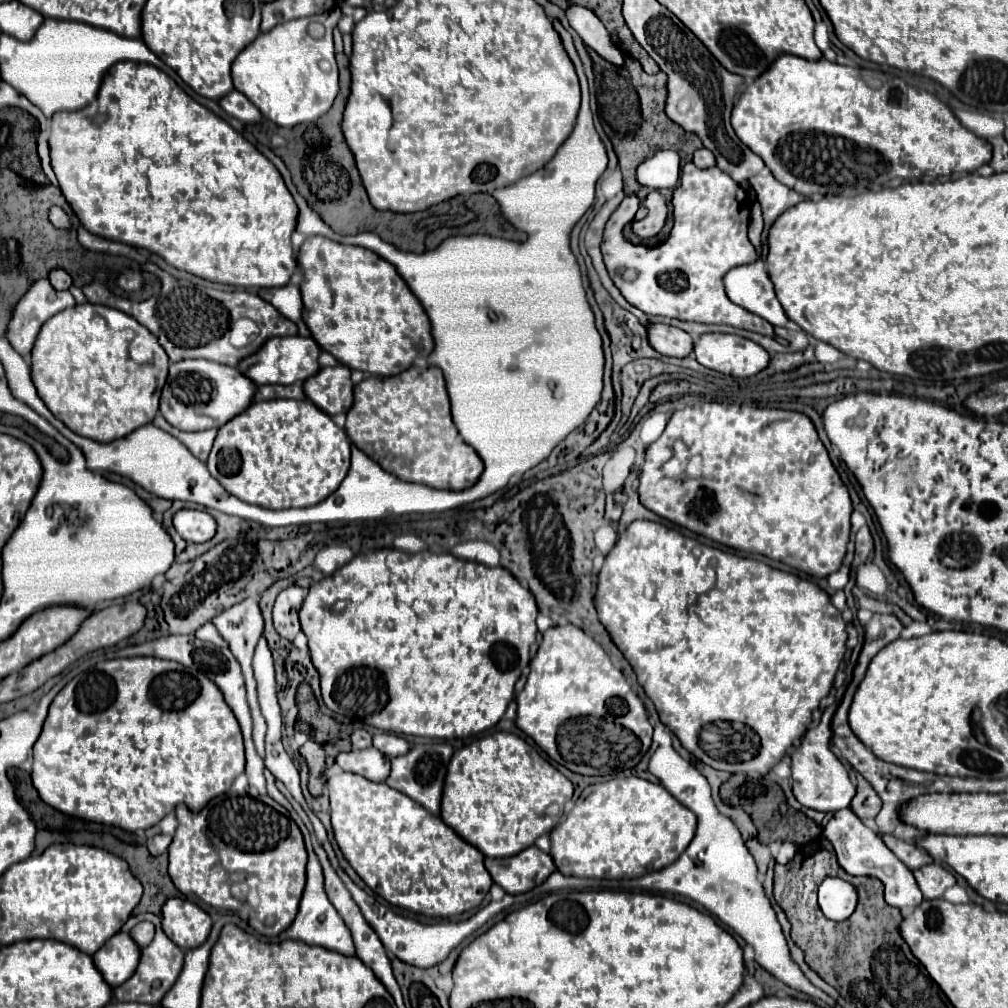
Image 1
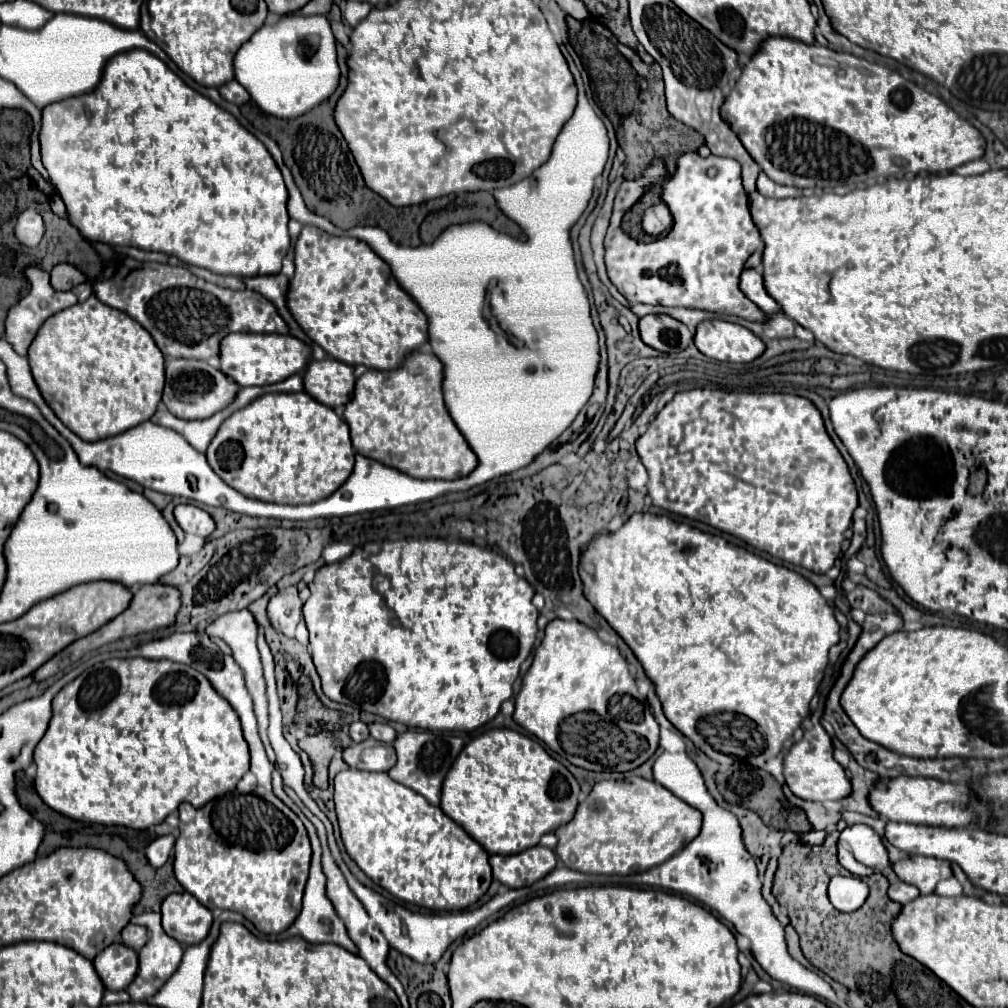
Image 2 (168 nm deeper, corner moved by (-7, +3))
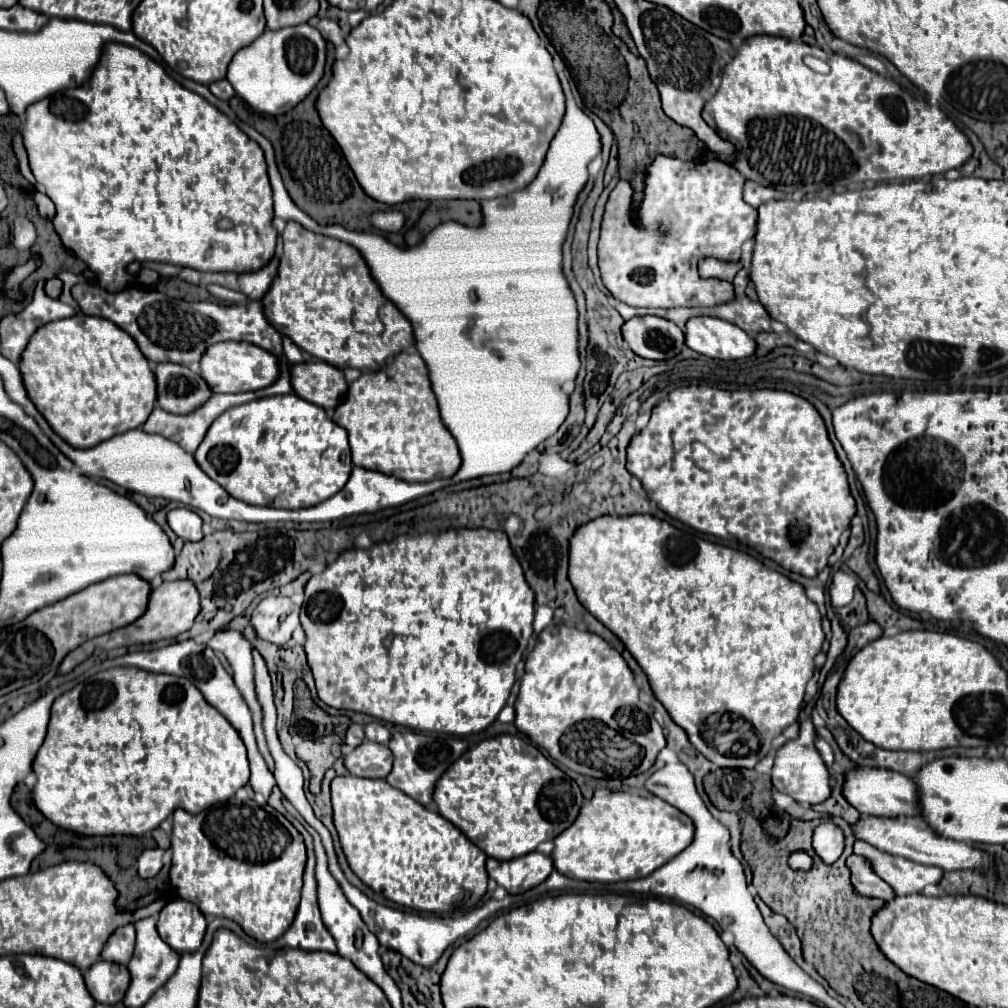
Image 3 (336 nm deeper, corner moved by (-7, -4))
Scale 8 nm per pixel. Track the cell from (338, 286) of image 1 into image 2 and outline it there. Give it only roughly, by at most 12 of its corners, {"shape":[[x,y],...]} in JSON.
{"shape":[[304,226],[290,312],[332,358],[394,370],[428,318],[362,240]]}

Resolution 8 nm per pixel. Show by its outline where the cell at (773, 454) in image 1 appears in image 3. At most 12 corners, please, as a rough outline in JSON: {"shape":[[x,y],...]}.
{"shape":[[677,388],[626,469],[816,577],[856,515],[812,403]]}

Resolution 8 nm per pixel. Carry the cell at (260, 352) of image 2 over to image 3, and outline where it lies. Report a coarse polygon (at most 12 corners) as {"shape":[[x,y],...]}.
{"shape":[[216,343],[200,361],[214,393],[278,379],[278,359],[250,343]]}

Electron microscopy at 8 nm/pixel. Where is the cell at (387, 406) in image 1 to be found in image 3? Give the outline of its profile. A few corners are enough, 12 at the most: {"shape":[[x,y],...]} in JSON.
{"shape":[[418,353],[362,373],[334,409],[354,465],[430,481],[458,445]]}

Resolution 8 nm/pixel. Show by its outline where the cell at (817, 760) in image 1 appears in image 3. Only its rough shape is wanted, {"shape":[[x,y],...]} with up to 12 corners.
{"shape":[[810,717],[776,749],[772,785],[798,803],[830,797]]}

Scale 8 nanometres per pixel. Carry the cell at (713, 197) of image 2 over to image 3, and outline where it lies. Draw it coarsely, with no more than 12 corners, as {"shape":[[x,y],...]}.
{"shape":[[658,155],[612,189],[598,267],[632,307],[734,297],[698,261],[756,233],[744,177]]}

